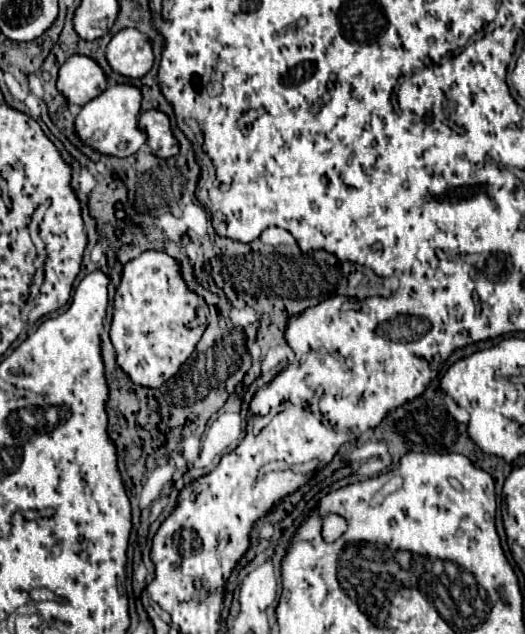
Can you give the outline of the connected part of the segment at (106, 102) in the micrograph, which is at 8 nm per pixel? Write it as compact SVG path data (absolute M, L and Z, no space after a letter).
M111 85L99 97L91 99L75 117L75 133L83 143L109 157L129 157L145 143L145 133L137 127L141 109L141 91L133 85Z

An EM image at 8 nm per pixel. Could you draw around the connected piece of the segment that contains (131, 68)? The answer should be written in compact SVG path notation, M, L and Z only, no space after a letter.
M121 29L115 33L105 49L109 67L123 77L143 77L153 65L153 49L143 33L137 29Z

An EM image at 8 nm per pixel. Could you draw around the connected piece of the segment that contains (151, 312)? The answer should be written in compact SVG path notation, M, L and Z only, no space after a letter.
M145 251L123 265L121 283L115 289L113 321L109 331L111 343L115 347L115 361L133 383L143 387L161 387L195 351L195 345L207 327L207 317L209 305L185 287L179 273L179 263L163 251Z

